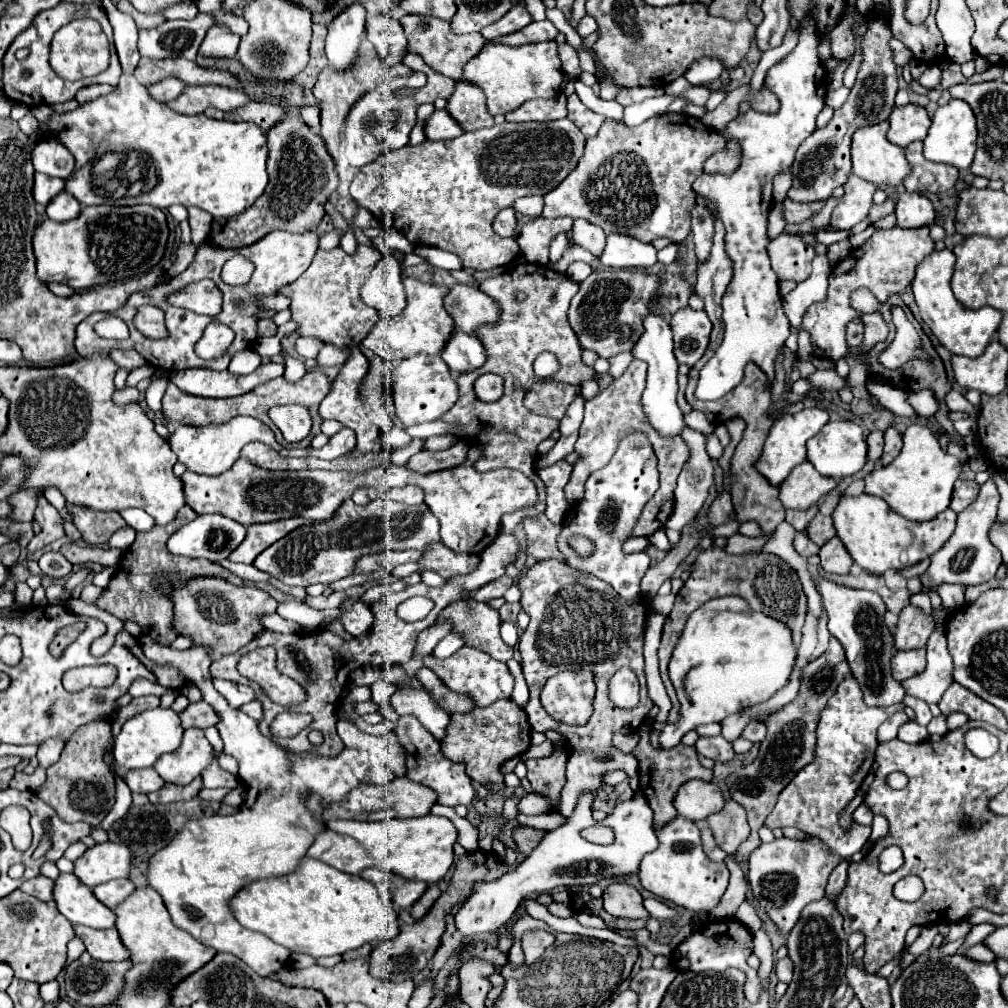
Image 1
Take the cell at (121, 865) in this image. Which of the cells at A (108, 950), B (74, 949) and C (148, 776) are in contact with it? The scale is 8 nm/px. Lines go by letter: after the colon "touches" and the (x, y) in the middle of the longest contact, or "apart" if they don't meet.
A: apart
B: apart
C: apart

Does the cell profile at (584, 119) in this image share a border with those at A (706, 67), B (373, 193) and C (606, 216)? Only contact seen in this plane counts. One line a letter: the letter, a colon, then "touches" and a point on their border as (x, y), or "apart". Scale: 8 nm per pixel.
A: apart
B: touches (577, 126)
C: touches (597, 130)

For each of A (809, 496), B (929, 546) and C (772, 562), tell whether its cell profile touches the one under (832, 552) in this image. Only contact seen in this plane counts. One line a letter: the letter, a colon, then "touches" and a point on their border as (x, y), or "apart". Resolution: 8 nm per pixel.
A: apart
B: touches (845, 548)
C: apart

